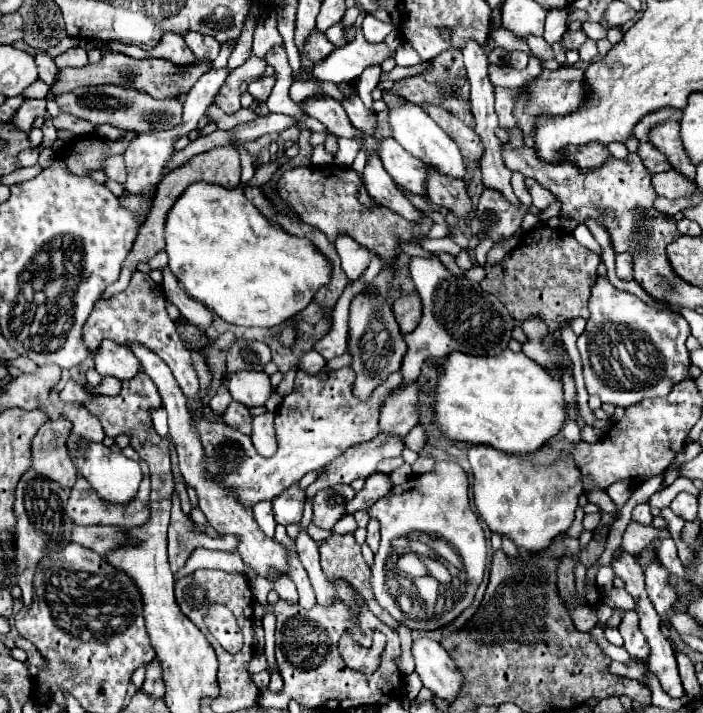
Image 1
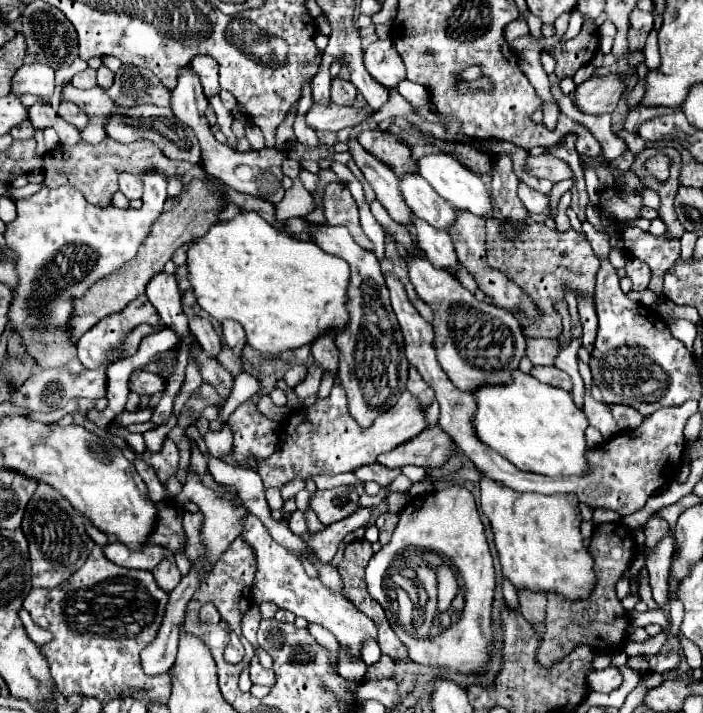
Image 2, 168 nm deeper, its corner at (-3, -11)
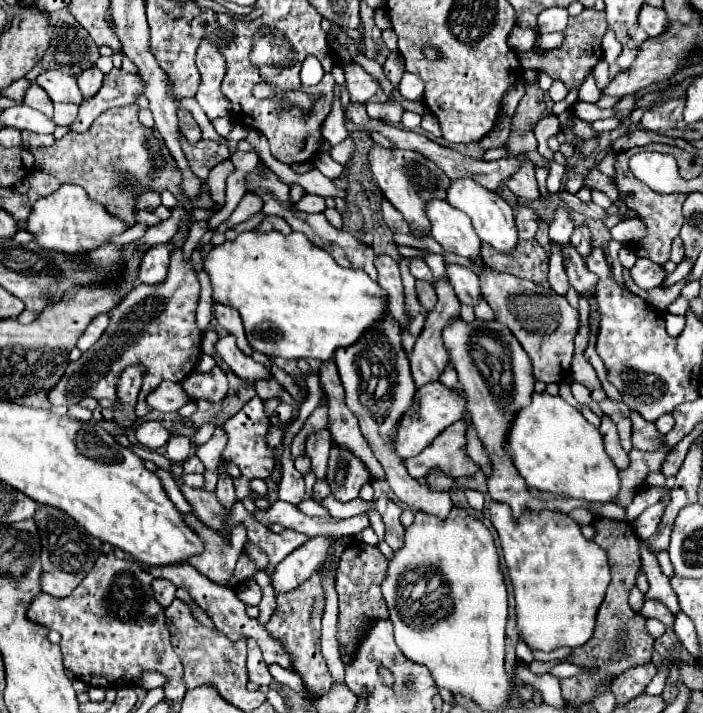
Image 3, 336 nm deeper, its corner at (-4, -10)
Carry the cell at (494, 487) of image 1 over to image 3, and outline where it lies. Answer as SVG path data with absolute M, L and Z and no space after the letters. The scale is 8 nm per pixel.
M490 502L490 520L500 536L502 554L508 566L508 576L516 596L518 632L530 648L554 650L558 646L582 646L590 640L596 622L596 610L604 600L604 592L610 582L610 566L604 550L582 536L580 526L564 512L556 510L524 510L520 518L512 516L512 510L504 502Z

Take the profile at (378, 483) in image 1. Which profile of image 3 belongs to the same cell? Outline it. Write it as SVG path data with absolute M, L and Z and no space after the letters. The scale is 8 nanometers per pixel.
M314 536L300 548L296 548L280 566L276 566L276 574L272 574L272 586L276 592L294 590L304 580L308 580L318 566L326 560L328 550L332 546L332 536Z

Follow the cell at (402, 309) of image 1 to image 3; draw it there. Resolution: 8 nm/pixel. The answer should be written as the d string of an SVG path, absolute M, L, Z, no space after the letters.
M416 280L416 294L418 294L418 302L430 312L436 306L436 292L434 286L430 282L422 282Z

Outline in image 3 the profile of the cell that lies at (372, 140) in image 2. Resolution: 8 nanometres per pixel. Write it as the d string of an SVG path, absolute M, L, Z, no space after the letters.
M374 144L372 150L368 152L368 160L370 160L370 170L376 178L376 184L380 186L382 194L392 202L394 208L398 208L402 212L402 216L408 220L412 234L420 234L420 230L424 230L424 234L430 232L428 226L428 218L424 214L424 202L428 198L444 198L444 190L450 182L450 178L428 158L424 158L422 154L416 154L412 150L388 150L380 144Z

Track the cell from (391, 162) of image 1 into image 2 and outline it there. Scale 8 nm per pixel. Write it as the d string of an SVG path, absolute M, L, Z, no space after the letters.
M403 175L399 179L399 187L403 191L405 203L419 219L427 221L435 229L449 231L457 219L455 209L435 195L435 189L421 175Z

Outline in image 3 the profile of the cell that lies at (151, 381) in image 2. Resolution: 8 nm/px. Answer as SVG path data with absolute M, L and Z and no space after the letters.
M160 382L156 390L152 390L146 398L146 404L152 410L160 412L176 412L188 402L188 394L176 382Z

